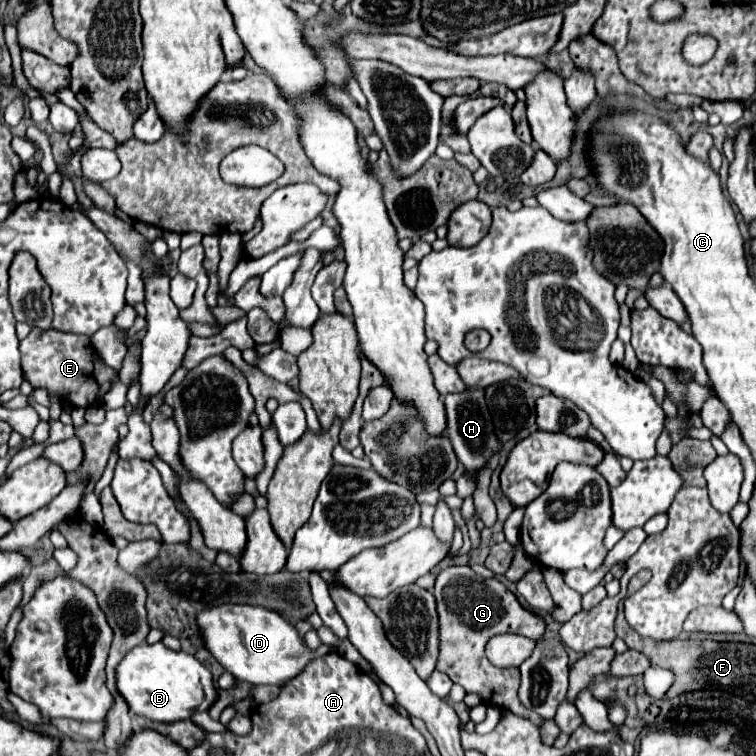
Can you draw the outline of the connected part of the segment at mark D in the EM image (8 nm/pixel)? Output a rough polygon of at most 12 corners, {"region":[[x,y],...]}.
{"region":[[261,606],[199,612],[209,652],[241,682],[283,686],[317,658]]}

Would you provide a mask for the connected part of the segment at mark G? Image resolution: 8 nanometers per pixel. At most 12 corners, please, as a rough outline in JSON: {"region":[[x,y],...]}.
{"region":[[447,566],[435,582],[437,670],[485,704],[543,718],[497,668],[497,634],[541,640],[545,618],[499,580]]}

